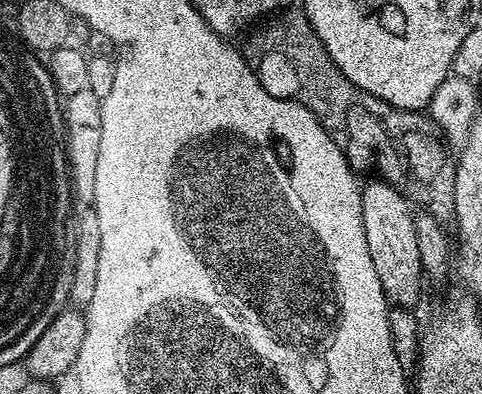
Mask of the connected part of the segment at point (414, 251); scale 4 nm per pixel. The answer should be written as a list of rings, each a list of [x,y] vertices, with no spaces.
[[[374,178],[374,183],[365,183],[361,189],[361,212],[363,213],[363,233],[367,237],[367,253],[371,253],[371,262],[375,265],[375,273],[379,277],[379,285],[383,285],[383,293],[393,307],[416,308],[417,298],[421,295],[423,272],[419,261],[419,241],[415,241],[414,208],[404,195],[400,195],[394,187],[384,179]]]

